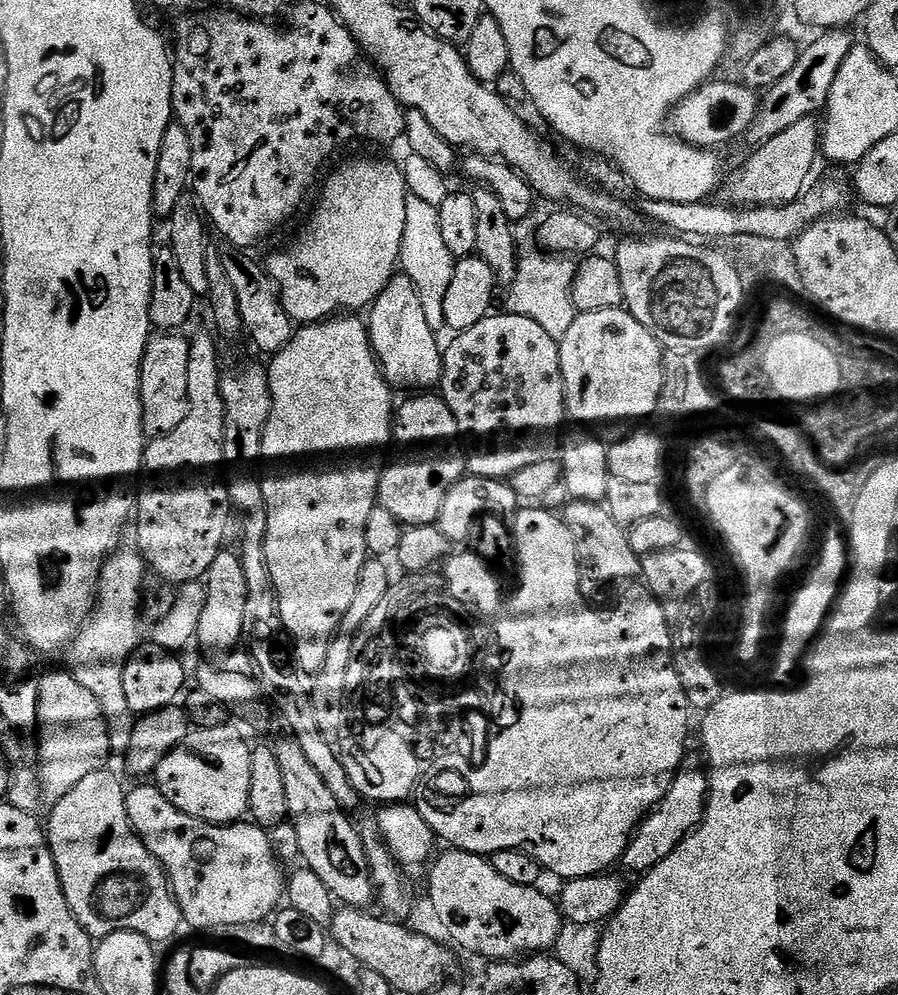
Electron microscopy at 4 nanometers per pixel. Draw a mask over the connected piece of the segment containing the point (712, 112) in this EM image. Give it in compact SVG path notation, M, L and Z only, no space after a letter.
M713 78L698 90L691 92L682 102L678 102L670 113L671 135L685 144L693 144L705 150L719 149L719 144L728 144L735 136L751 129L756 116L760 113L761 97L757 89L749 88L743 82L735 84L732 80Z

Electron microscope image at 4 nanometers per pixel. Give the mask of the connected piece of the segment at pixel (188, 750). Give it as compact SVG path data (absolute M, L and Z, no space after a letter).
M231 723L217 728L198 728L189 731L185 738L170 754L158 762L154 773L154 787L182 814L190 814L190 818L201 820L207 824L235 824L249 815L250 802L250 762L253 745L244 741L244 736Z

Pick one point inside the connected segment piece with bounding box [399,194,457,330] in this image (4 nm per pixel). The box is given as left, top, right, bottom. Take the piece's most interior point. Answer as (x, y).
(424, 258)

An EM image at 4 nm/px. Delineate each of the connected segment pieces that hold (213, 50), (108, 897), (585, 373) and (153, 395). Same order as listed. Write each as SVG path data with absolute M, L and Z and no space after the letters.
M327 3L298 5L296 13L292 16L292 25L285 32L280 28L275 28L272 25L275 23L265 22L263 19L245 16L231 10L200 11L181 15L184 17L176 24L176 44L174 40L172 61L172 73L174 74L172 115L175 123L180 124L182 130L186 130L187 136L190 137L190 150L192 151L190 188L191 191L196 191L195 199L203 215L210 221L213 229L216 227L232 243L229 245L240 250L248 250L251 244L258 243L263 236L270 235L279 224L287 222L303 200L320 166L338 148L354 140L362 139L374 144L388 144L396 139L399 141L404 134L405 109L388 89L388 83L385 82L383 75L370 67L369 61L362 55L360 45L352 37L352 31L340 21Z
M108 771L86 774L86 778L82 778L82 782L78 782L78 786L74 786L74 790L70 790L70 794L66 794L66 798L59 800L47 813L48 845L58 866L58 878L66 894L66 902L74 918L78 918L93 938L103 938L115 932L137 932L153 942L172 940L176 931L182 928L180 907L168 885L164 867L154 854L150 854L150 850L146 850L132 829L126 810L126 788L120 785L114 773Z
M624 308L594 310L576 315L570 330L558 341L564 379L564 406L569 417L584 424L612 424L615 420L640 420L657 411L664 385L665 349Z
M160 330L148 337L148 345L146 346L146 354L142 354L142 374L140 375L140 397L142 398L142 418L144 419L144 434L145 437L155 438L157 436L165 436L170 434L170 430L176 429L181 424L182 418L186 418L186 410L190 402L190 374L186 370L190 367L190 346L188 345L189 337L181 334L176 330Z

